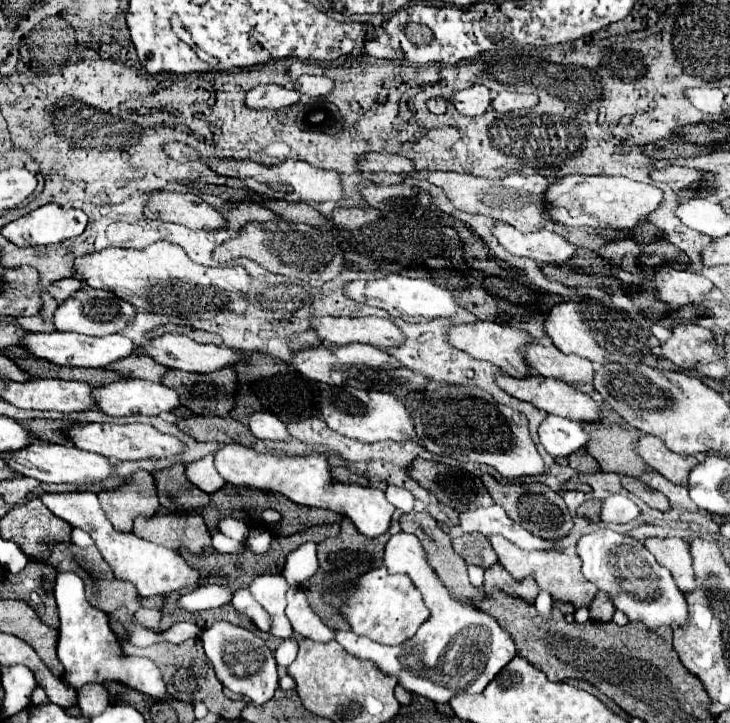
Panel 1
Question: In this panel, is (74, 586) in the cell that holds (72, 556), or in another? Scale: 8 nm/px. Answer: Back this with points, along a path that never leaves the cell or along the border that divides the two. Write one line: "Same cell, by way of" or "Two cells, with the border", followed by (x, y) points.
Two cells, with the border (57, 574), (60, 574), (62, 571), (75, 571), (84, 580), (85, 594), (90, 603), (93, 603), (94, 607), (108, 614)

